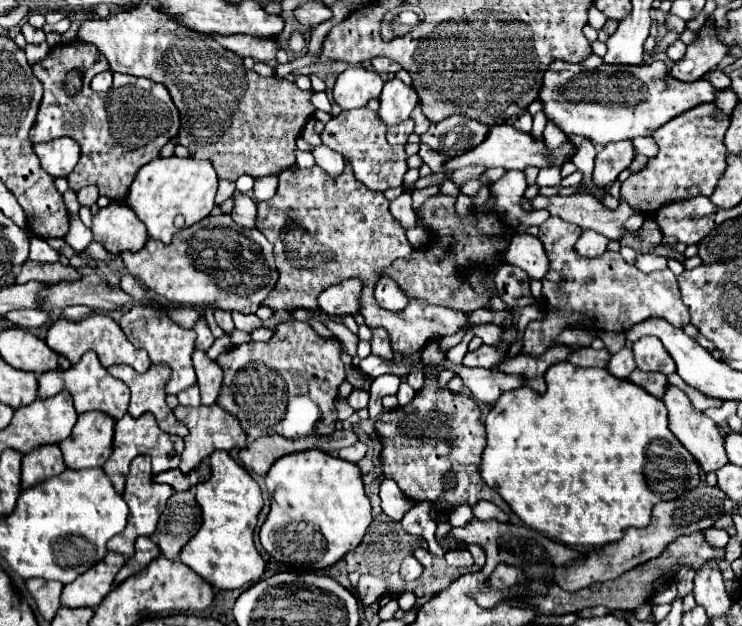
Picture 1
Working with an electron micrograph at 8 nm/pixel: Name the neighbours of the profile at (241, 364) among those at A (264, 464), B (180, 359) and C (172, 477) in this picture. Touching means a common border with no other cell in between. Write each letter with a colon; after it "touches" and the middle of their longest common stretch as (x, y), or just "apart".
A: touches (271, 434)
B: apart
C: apart

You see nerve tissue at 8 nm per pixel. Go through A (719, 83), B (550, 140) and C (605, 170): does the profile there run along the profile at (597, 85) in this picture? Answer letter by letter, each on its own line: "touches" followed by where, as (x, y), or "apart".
A: touches (710, 83)
B: touches (558, 127)
C: touches (615, 140)

